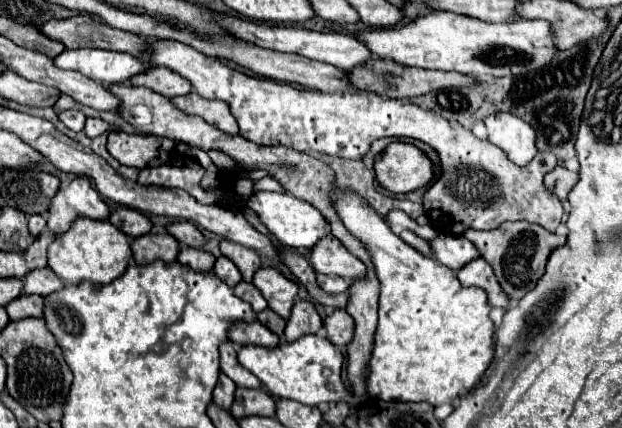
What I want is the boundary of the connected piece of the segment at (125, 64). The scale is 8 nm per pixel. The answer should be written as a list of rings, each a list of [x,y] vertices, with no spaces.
[[[67,49],[55,57],[55,61],[61,69],[79,71],[85,77],[107,85],[119,85],[145,71],[145,65],[137,61],[137,57],[107,49]]]

